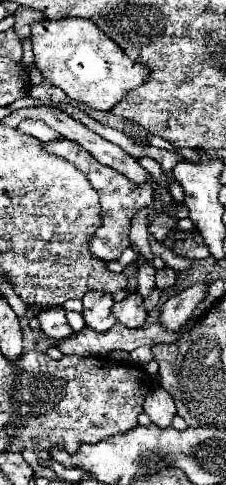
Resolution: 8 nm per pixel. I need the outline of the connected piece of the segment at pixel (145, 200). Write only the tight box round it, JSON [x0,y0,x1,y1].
[42,138,156,262]

